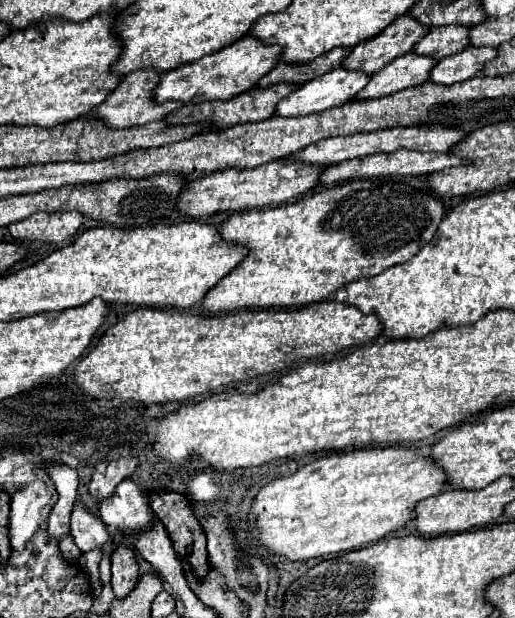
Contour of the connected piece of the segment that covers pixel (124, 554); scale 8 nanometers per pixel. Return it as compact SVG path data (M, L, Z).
M120 546L112 554L112 592L114 598L124 598L128 596L138 582L138 564L130 548Z

